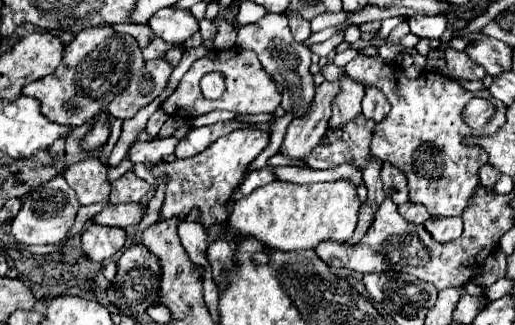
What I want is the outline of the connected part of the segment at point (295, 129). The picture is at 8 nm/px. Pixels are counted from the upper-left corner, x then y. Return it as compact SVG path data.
M323 81L317 87L317 95L313 101L313 111L303 115L301 119L293 119L287 127L287 135L281 145L281 153L291 159L303 159L313 147L321 141L321 135L327 131L333 99L341 91L341 81Z

